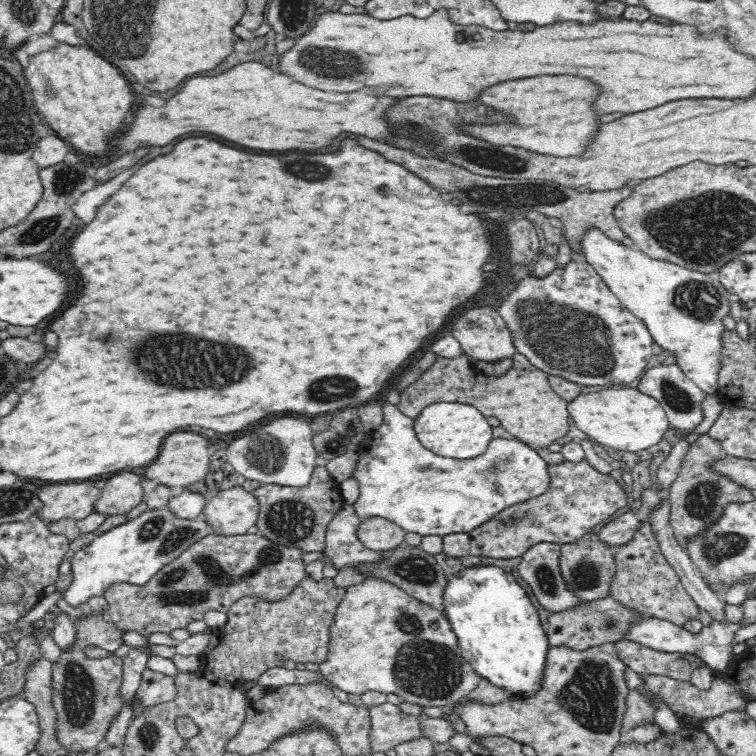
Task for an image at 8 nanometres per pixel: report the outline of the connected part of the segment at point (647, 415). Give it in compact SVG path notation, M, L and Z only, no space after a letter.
M615 387L580 393L569 402L569 413L575 425L590 439L604 446L612 446L620 453L646 450L662 440L669 430L669 418L657 398L636 388Z

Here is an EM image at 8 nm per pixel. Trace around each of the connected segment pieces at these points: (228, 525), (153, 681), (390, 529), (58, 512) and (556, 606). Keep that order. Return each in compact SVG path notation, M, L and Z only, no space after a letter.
M237 485L229 489L218 491L210 502L206 501L201 513L201 518L211 528L211 532L222 537L236 537L253 531L258 518L258 499L252 492L246 491Z
M146 668L142 672L142 680L134 694L134 699L136 699L136 706L146 708L146 706L175 700L176 696L177 688L174 677L165 676Z
M382 517L362 521L357 530L358 538L366 548L382 552L405 544L406 533L403 528Z
M50 484L44 486L39 494L43 507L38 515L45 523L66 519L81 521L94 513L96 501L101 490L88 484Z
M538 542L522 555L517 571L532 588L531 592L549 613L576 607L580 599L566 589L559 567L561 544Z

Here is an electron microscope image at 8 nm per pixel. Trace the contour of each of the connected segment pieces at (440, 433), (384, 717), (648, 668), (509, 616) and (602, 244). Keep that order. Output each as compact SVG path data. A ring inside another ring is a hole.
M449 400L426 406L426 408L415 418L415 431L417 437L428 450L434 451L438 456L457 458L458 460L466 460L484 454L487 446L492 440L492 428L493 427L486 421L486 416L475 406L459 402L450 402Z
M384 702L369 707L372 730L370 743L372 752L385 753L404 742L426 740L422 733L422 717L406 714L400 705Z
M629 639L615 645L622 662L640 676L656 675L688 682L696 669L708 668L704 660L688 653L654 650Z
M496 565L464 568L448 581L444 607L462 657L480 678L518 700L536 697L541 692L550 638L526 589L510 573Z
M590 229L584 238L584 257L594 270L602 277L609 289L619 298L619 301L632 313L634 318L642 321L650 331L652 340L670 350L676 358L678 368L708 395L718 395L718 375L722 368L723 338L725 334L724 318L730 312L730 302L734 296L720 282L719 271L704 274L702 271L690 270L678 264L653 259L650 255L637 248L622 246L598 229Z

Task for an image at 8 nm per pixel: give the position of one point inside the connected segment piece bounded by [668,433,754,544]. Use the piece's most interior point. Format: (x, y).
(696, 497)

